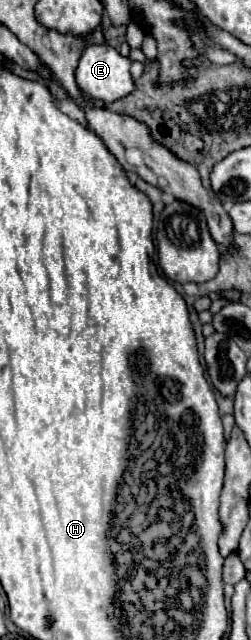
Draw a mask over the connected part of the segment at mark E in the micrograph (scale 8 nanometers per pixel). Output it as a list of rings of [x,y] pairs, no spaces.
[[[87,45],[75,69],[77,87],[103,103],[123,99],[135,89],[129,67],[131,61],[111,45]]]

